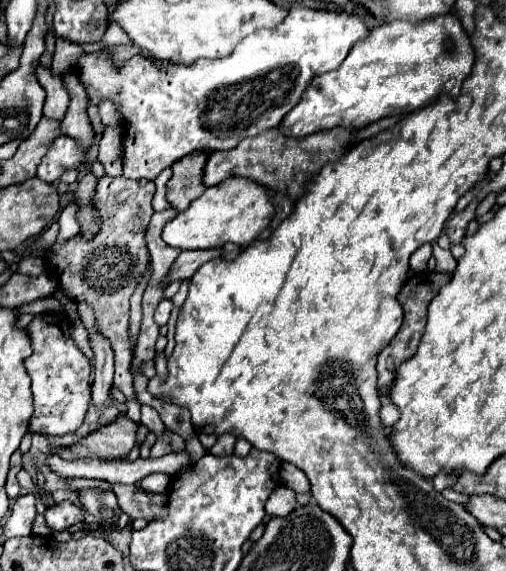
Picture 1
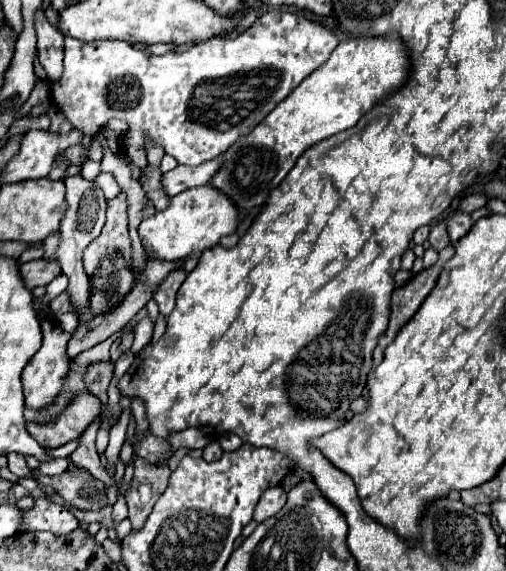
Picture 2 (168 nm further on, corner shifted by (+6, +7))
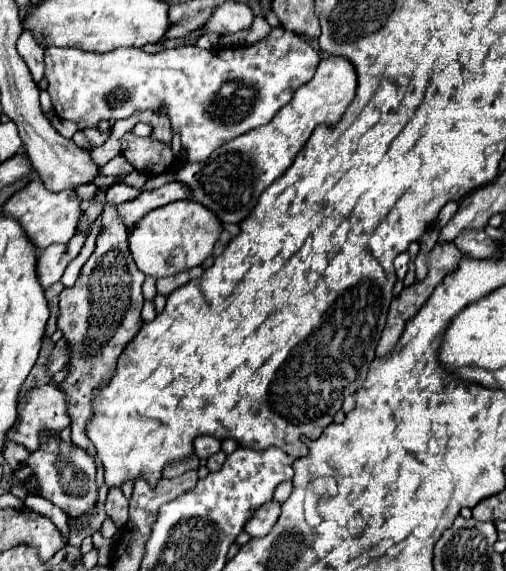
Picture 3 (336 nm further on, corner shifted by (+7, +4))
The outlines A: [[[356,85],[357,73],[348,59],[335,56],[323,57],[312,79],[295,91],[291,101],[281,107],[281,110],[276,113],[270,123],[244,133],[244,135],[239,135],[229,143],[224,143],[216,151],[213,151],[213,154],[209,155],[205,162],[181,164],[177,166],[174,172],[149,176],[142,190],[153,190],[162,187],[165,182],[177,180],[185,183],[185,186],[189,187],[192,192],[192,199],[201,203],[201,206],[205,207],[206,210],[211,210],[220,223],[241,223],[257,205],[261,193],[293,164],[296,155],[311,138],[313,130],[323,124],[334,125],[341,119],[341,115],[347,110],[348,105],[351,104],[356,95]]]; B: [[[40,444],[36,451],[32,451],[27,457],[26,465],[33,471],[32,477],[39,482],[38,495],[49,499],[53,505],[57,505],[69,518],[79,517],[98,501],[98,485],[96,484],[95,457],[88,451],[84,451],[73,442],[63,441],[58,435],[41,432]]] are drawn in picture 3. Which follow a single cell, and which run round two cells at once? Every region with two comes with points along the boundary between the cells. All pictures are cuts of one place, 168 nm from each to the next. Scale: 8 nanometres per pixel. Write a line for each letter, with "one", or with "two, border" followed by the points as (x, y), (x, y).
A: one
B: one

